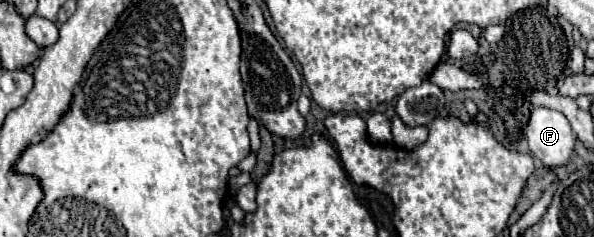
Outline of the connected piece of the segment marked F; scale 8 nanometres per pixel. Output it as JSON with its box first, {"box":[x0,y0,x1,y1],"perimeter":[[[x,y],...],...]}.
{"box":[523,107,577,167],"perimeter":[[[547,107],[531,109],[531,117],[523,129],[531,153],[547,167],[563,167],[575,151],[577,139],[573,137],[567,117]]]}

